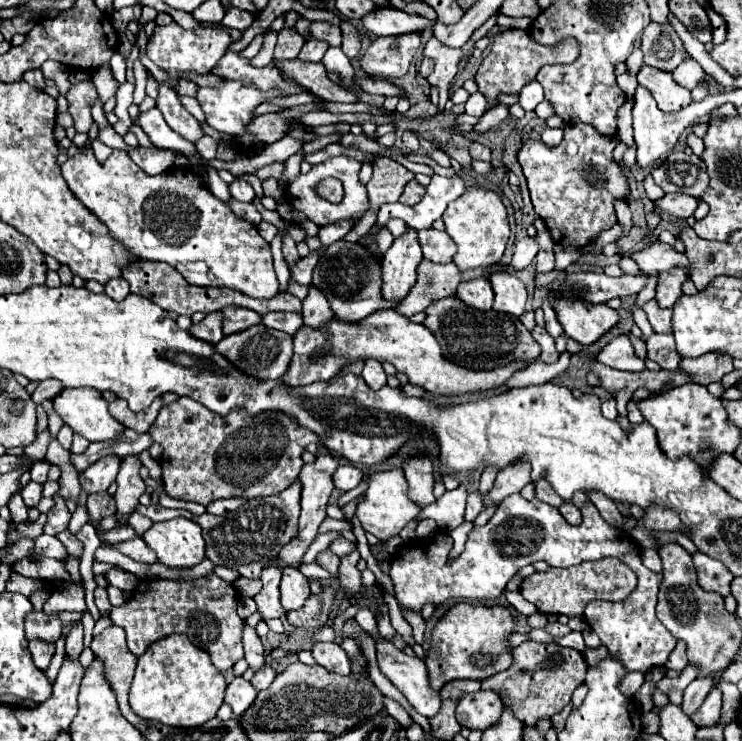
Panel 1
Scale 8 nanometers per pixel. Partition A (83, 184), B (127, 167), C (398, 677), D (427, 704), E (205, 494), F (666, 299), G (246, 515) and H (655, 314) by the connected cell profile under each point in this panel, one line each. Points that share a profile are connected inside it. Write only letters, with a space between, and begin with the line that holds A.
A B
C D
E
F
G
H

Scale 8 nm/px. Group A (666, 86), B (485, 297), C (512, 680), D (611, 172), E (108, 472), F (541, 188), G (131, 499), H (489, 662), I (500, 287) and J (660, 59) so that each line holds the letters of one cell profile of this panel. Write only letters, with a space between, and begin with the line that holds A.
A
B
C
D F
E
G
H
I
J

